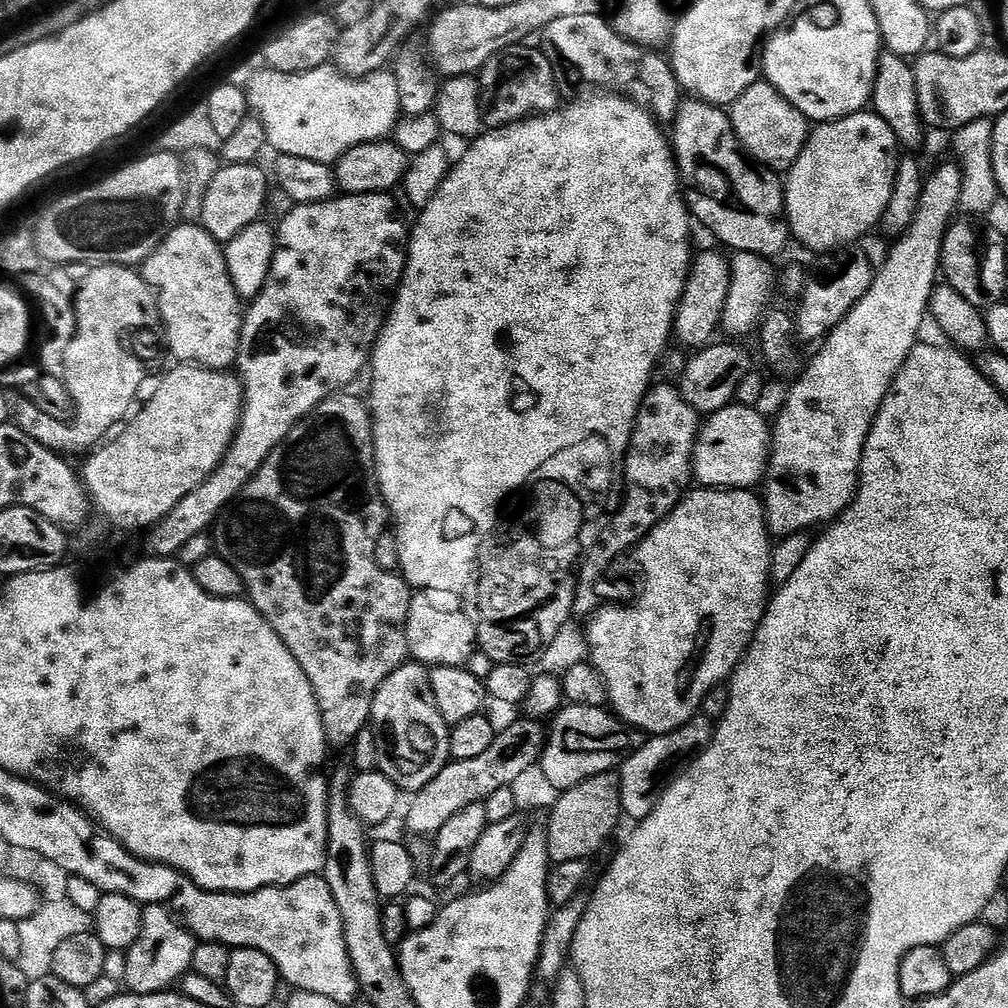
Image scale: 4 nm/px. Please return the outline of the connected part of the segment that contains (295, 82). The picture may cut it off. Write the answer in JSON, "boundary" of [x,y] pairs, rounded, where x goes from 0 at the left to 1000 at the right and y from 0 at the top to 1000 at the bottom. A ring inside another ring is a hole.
{"boundary":[[[328,63],[300,73],[280,73],[262,65],[254,70],[244,84],[249,114],[260,121],[266,147],[271,152],[292,157],[308,157],[329,165],[353,145],[384,139],[392,132],[399,118],[395,101],[395,81],[388,70],[378,69],[362,75],[344,75]]]}

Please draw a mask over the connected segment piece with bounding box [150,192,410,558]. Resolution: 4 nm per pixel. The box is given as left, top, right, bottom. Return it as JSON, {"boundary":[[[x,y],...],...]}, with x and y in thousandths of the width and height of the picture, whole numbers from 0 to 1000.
{"boundary":[[[383,190],[375,192],[359,192],[358,194],[347,194],[344,192],[334,193],[327,198],[320,198],[314,202],[295,202],[287,205],[287,210],[283,212],[282,219],[279,220],[278,226],[274,230],[274,251],[272,260],[268,264],[268,272],[264,276],[264,284],[259,288],[253,298],[245,303],[241,311],[242,322],[238,325],[238,356],[236,358],[236,373],[242,383],[242,407],[238,410],[238,424],[234,427],[234,433],[230,440],[226,443],[226,448],[220,454],[220,458],[200,478],[200,482],[193,484],[165,514],[150,527],[151,544],[156,553],[171,554],[186,542],[189,536],[194,536],[202,527],[209,525],[217,517],[221,507],[237,492],[238,488],[246,479],[256,470],[256,466],[264,458],[266,451],[271,448],[280,438],[286,434],[288,427],[293,421],[298,420],[303,413],[307,413],[313,405],[325,396],[326,393],[332,393],[344,381],[349,381],[357,373],[360,365],[364,366],[367,361],[367,354],[377,326],[381,324],[381,318],[385,315],[385,311],[391,301],[391,295],[397,285],[398,278],[401,277],[401,268],[403,265],[403,243],[407,238],[407,230],[397,219],[397,214],[393,211],[393,202],[389,199],[390,195]]]}

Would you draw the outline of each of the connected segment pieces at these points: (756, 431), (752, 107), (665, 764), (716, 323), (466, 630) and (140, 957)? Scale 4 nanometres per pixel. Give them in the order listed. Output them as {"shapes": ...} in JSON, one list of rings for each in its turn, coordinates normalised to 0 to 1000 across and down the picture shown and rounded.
{"shapes":[[[[727,399],[722,404],[707,409],[701,414],[695,424],[694,432],[690,435],[690,445],[687,451],[687,470],[691,481],[719,486],[723,484],[742,486],[757,477],[762,462],[766,430],[763,418],[761,421],[752,409],[749,404],[742,405],[740,402]]],[[[751,81],[724,105],[726,124],[738,148],[754,163],[767,169],[781,169],[796,153],[804,134],[804,120],[766,83]]],[[[691,708],[685,716],[673,720],[673,724],[665,724],[656,730],[640,733],[631,747],[616,758],[613,763],[615,771],[615,801],[618,809],[627,815],[640,813],[653,800],[659,783],[663,781],[672,764],[690,753],[706,738],[708,729],[707,715]]],[[[717,249],[698,250],[687,259],[687,266],[683,269],[683,279],[674,302],[671,303],[669,314],[669,333],[675,336],[686,347],[693,347],[705,340],[706,333],[715,324],[718,316],[720,296],[724,292],[726,279],[726,264],[723,255]]],[[[417,585],[407,597],[407,609],[403,617],[405,646],[410,656],[429,663],[450,661],[459,663],[467,651],[474,646],[472,634],[473,616],[460,607],[447,607],[444,603],[436,603],[426,588]]],[[[146,898],[141,904],[141,923],[137,927],[137,935],[133,935],[133,938],[125,944],[127,953],[123,956],[123,972],[127,975],[126,983],[137,988],[148,988],[170,981],[187,967],[195,936],[194,930],[164,898]]]]}

